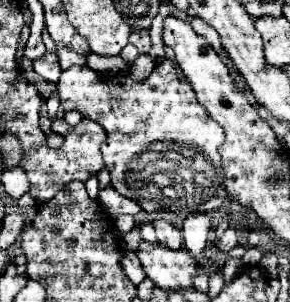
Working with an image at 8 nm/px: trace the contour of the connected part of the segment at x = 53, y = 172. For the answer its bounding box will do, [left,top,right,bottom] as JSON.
[19,119,107,203]

